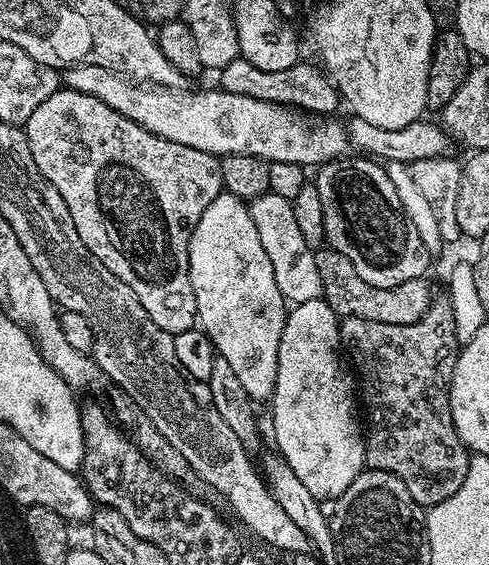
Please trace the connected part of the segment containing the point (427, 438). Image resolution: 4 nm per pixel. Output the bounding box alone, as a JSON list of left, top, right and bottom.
[339,299,472,507]

